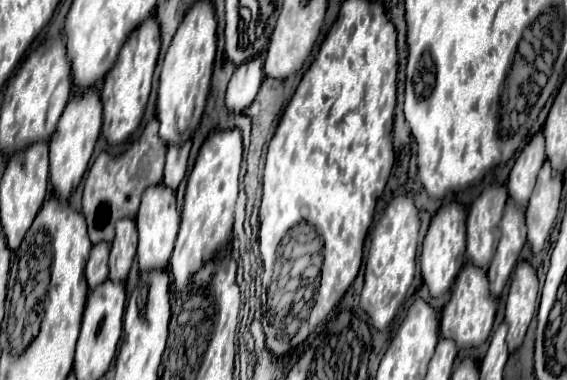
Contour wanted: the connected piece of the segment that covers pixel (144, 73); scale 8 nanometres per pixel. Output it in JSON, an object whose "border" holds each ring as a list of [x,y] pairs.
{"border":[[[148,17],[126,39],[116,63],[112,65],[112,71],[108,71],[108,75],[104,77],[104,85],[100,91],[100,99],[104,107],[102,135],[106,137],[108,143],[112,145],[122,143],[138,129],[148,95],[150,95],[150,85],[152,85],[152,75],[154,75],[158,53],[160,53],[160,27],[158,27],[156,17]]]}

